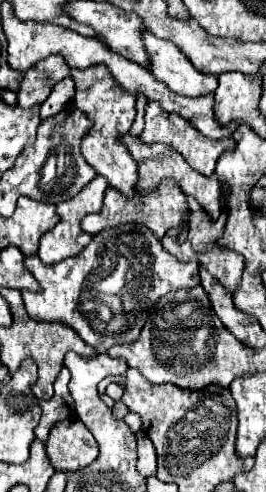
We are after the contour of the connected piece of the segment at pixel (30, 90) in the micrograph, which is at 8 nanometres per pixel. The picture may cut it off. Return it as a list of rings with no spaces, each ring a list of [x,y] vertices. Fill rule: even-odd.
[[[57,56],[37,62],[25,72],[25,82],[17,92],[19,106],[31,108],[43,104],[51,94],[53,86],[67,76],[69,76],[69,66],[65,66],[65,62],[61,62],[61,58]]]

